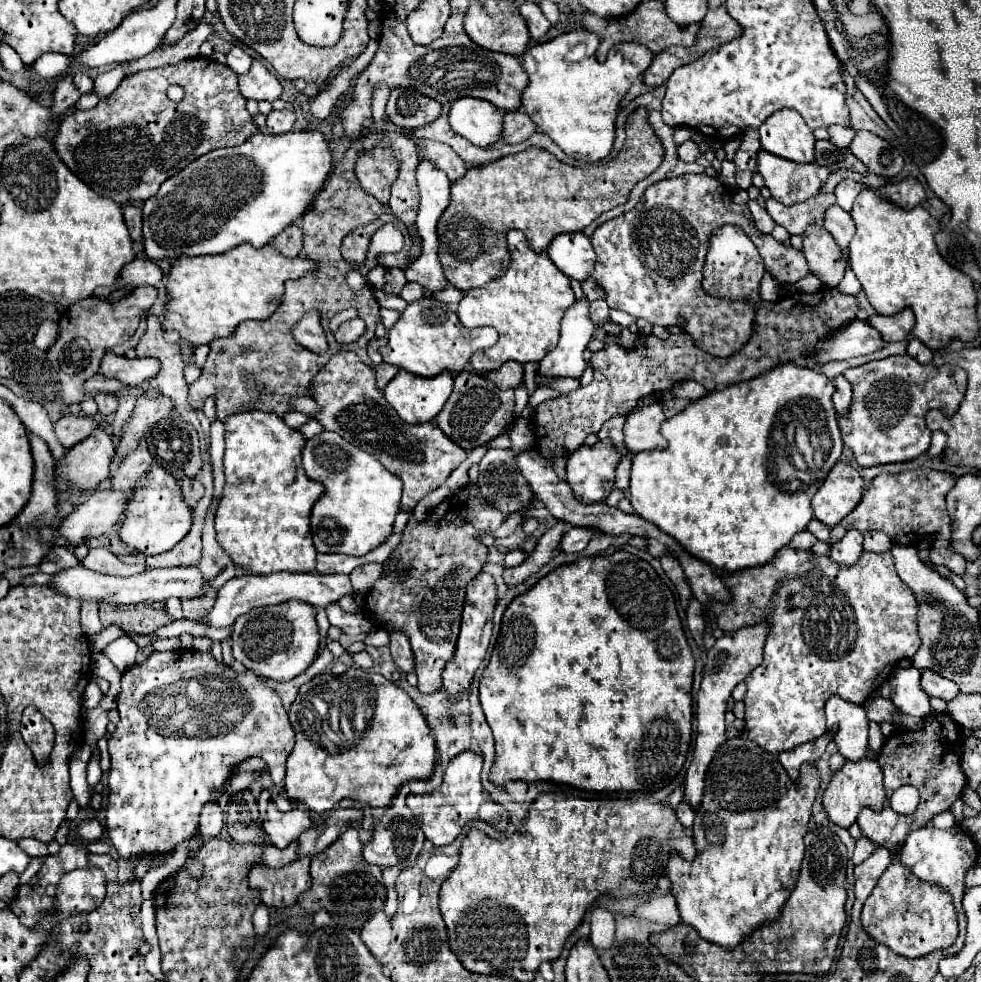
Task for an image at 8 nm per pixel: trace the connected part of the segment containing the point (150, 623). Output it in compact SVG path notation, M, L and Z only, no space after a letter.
M101 602L99 616L103 626L119 626L137 634L151 634L159 626L167 626L173 622L173 618L167 614L165 602L147 602L135 606Z

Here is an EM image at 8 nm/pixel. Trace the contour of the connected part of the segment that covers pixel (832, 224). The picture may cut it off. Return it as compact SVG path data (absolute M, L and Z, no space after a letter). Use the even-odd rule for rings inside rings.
M831 206L827 212L825 212L825 224L823 228L835 238L835 242L839 244L845 260L849 262L849 242L855 234L855 224L851 220L851 214L841 210L841 206Z

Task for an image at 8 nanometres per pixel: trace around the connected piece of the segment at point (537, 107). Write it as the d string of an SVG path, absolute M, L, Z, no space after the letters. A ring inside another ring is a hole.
M573 30L531 46L523 54L523 68L529 74L529 86L525 88L521 108L567 156L589 164L611 154L619 102L631 88L633 80L649 68L655 56L641 44L625 42L613 46L609 50L607 62L599 64L595 60L597 48L597 34L587 30Z

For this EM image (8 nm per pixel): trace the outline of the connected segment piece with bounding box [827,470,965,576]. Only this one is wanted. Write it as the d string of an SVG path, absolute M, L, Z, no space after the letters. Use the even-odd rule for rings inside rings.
M909 470L909 472L901 472L899 476L895 474L879 474L877 478L873 478L871 486L865 490L863 494L863 502L859 502L857 510L853 510L853 514L849 514L849 518L843 518L833 530L831 530L831 536L829 536L829 542L827 544L835 544L839 542L847 530L855 528L859 530L861 534L867 534L871 530L881 530L885 532L893 544L909 544L909 546L915 546L917 542L923 542L927 536L935 536L935 546L931 550L931 562L933 564L943 564L947 566L953 574L957 576L965 576L965 560L959 558L959 554L955 554L951 548L949 548L949 536L951 536L951 520L949 520L949 514L947 514L947 508L945 508L945 496L947 492L953 488L955 484L955 478L947 472L933 472L933 470Z

